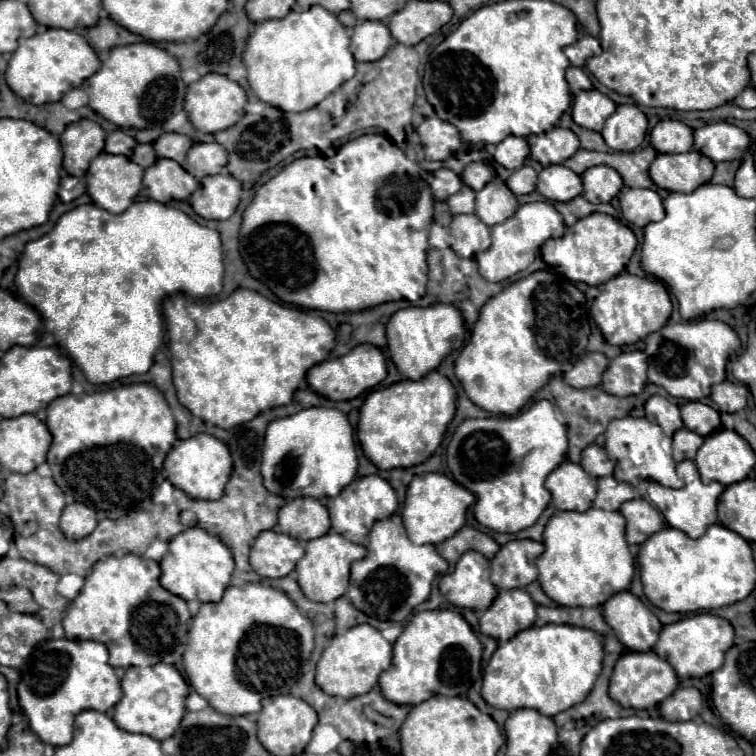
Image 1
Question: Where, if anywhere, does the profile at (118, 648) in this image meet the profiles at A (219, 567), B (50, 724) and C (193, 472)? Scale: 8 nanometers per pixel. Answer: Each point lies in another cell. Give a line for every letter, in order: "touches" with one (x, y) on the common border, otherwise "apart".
A: touches (164, 587)
B: touches (96, 641)
C: apart

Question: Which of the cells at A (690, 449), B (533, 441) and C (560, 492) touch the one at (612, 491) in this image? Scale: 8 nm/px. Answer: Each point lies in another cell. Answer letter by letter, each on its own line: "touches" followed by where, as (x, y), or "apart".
A: apart
B: apart
C: touches (596, 492)

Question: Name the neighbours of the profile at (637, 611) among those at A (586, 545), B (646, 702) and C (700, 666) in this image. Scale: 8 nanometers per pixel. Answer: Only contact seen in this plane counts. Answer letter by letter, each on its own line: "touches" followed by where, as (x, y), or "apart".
A: touches (614, 594)
B: touches (638, 651)
C: touches (657, 638)

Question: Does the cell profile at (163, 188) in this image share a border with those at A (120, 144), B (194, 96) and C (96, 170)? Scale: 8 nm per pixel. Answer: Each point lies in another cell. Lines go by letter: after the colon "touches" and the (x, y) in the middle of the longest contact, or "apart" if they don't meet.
A: apart
B: apart
C: touches (142, 179)

